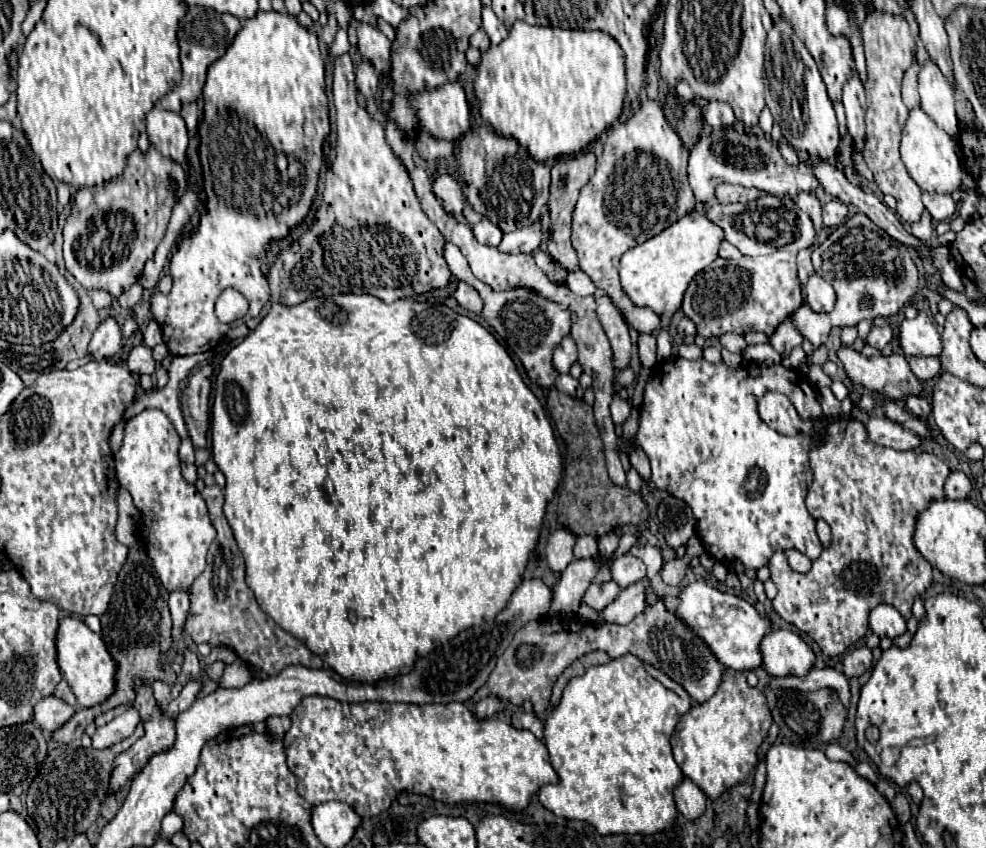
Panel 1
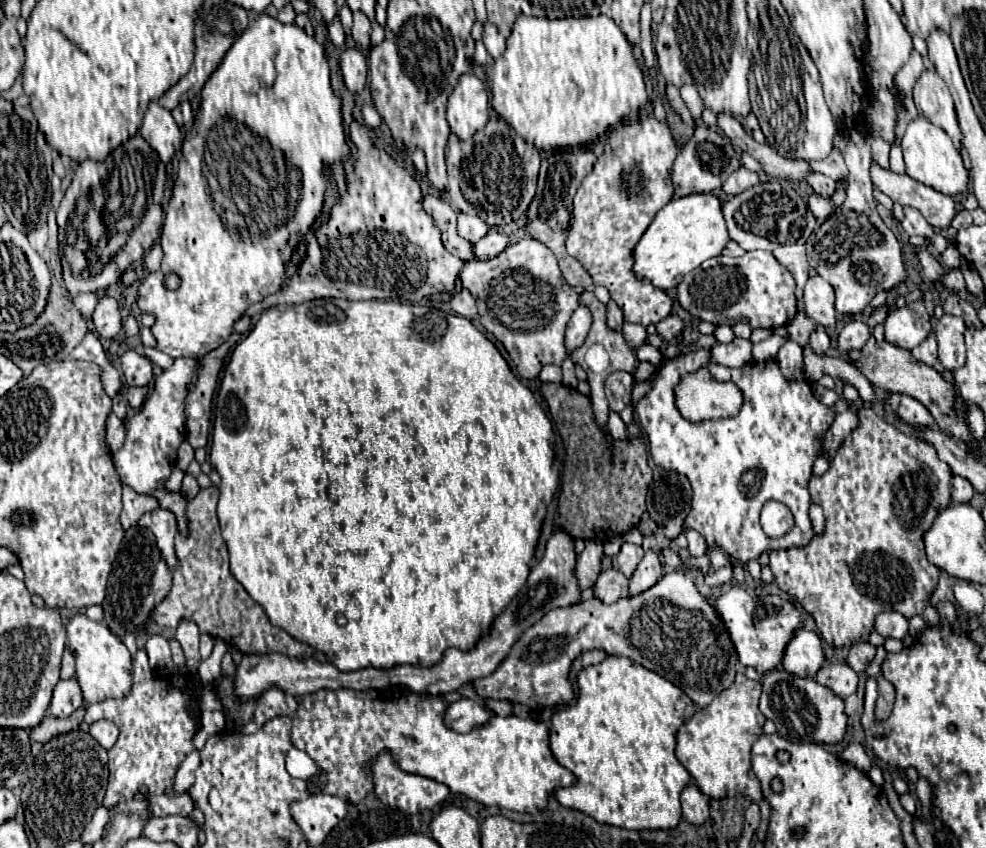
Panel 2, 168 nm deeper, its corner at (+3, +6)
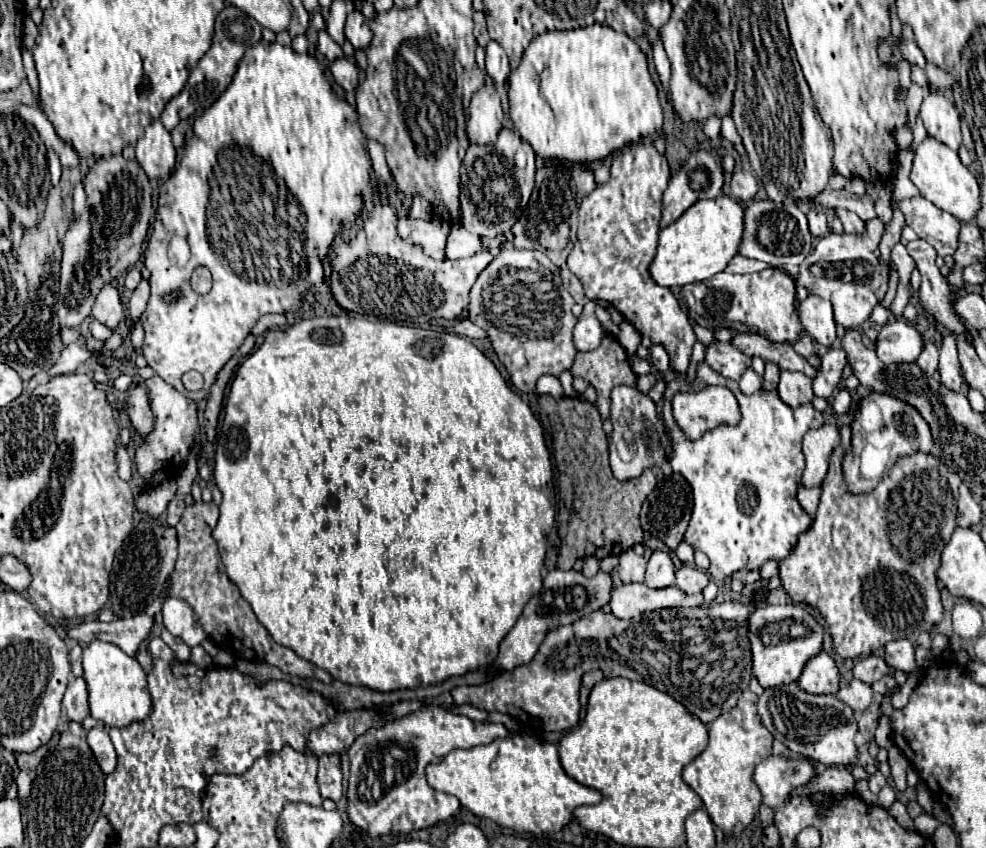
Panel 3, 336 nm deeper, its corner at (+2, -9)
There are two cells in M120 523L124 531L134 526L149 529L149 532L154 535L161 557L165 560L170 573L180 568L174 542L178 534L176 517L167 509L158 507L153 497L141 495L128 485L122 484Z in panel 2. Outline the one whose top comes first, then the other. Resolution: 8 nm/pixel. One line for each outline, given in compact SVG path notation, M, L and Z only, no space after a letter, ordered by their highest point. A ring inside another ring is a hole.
M122 484L120 523L124 531L129 530L130 527L138 526L140 517L156 508L158 508L158 503L153 500L153 497L141 495L133 491L128 485Z
M158 507L153 511L148 511L140 517L138 526L149 529L157 542L157 547L161 552L161 557L165 560L170 573L176 572L180 568L177 557L175 542L178 534L177 521L174 513Z

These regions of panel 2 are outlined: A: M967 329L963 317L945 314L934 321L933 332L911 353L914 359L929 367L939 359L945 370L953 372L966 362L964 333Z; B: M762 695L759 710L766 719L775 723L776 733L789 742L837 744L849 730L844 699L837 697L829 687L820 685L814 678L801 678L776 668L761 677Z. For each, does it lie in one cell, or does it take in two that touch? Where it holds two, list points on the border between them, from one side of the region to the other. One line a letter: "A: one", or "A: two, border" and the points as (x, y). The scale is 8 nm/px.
A: two, border (933, 331), (937, 343), (938, 358)
B: one

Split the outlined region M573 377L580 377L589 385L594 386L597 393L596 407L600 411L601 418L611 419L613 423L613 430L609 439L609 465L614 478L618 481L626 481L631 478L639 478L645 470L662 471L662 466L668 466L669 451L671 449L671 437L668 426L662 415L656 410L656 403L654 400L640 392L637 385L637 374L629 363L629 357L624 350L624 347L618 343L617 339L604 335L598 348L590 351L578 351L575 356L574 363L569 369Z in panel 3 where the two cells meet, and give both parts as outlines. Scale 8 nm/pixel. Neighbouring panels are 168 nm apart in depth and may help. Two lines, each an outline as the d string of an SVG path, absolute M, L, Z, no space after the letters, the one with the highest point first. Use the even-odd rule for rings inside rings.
M604 335L598 348L586 352L578 351L569 371L573 377L580 377L586 380L589 385L594 386L597 393L596 407L603 419L609 419L611 393L614 387L621 385L636 387L637 385L637 374L633 372L630 366L626 350L618 343L617 339L611 338L608 335Z
M621 385L612 390L609 419L613 423L613 430L609 439L609 465L616 480L639 478L645 470L662 471L657 468L668 466L670 431L656 407L654 400L638 388Z

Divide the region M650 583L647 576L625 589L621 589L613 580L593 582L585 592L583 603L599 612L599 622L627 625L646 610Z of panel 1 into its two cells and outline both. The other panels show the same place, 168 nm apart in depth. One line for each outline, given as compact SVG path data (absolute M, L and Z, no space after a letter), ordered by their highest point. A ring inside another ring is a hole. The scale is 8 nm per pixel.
M643 577L640 582L632 583L621 589L617 599L599 612L599 622L619 623L627 625L647 607L647 590L651 588L649 577Z
M613 580L604 583L593 582L585 592L583 603L600 612L617 599L620 591L621 588Z

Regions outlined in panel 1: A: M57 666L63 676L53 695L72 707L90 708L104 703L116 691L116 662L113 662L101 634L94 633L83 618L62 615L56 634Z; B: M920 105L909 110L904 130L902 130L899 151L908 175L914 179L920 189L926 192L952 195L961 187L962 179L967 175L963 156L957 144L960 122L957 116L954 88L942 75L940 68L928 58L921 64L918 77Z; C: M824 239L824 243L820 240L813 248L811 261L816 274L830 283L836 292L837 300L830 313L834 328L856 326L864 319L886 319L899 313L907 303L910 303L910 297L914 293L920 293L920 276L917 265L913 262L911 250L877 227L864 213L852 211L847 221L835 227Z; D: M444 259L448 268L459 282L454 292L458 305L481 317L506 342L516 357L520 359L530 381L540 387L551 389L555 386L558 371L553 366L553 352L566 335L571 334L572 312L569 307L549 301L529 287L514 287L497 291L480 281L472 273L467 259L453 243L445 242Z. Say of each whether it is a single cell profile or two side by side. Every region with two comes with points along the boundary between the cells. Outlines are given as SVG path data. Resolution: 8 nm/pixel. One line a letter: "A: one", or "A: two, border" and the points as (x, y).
A: two, border (63, 678), (71, 688), (78, 706)
B: two, border (919, 105), (938, 126), (956, 140)
C: one
D: two, border (459, 282), (466, 282), (479, 295), (482, 302), (480, 314)

